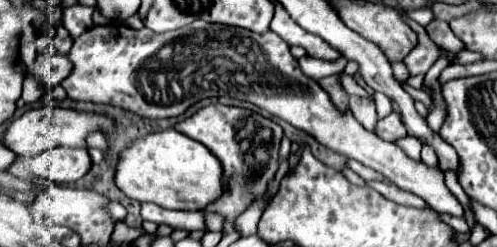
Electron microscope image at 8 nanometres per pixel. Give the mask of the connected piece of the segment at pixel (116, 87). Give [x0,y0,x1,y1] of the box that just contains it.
[62,20,464,218]

